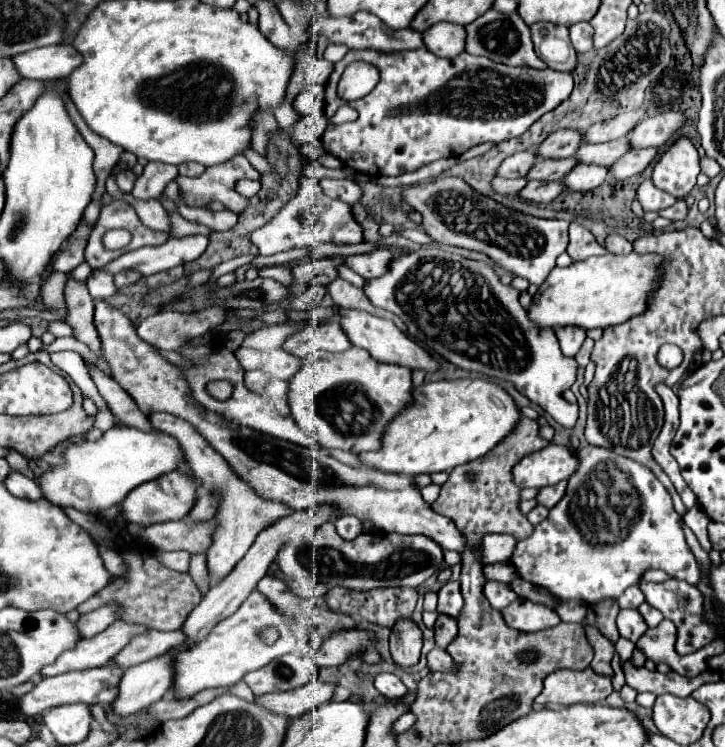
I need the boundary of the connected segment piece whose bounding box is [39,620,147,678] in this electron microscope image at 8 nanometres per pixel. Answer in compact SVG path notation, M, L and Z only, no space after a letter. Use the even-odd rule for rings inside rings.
M123 620L113 622L107 630L93 638L83 638L75 644L73 650L65 650L55 664L45 666L39 674L41 678L45 676L57 676L63 672L71 670L91 670L91 668L101 668L105 666L119 650L127 646L127 642L139 634L145 632L145 626L139 624L127 624Z

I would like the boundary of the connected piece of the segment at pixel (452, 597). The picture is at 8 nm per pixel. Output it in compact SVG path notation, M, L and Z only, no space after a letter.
M449 582L449 584L443 584L439 590L437 590L437 596L439 596L439 612L443 614L449 614L449 616L459 616L461 608L463 608L463 596L461 596L461 584L459 582Z

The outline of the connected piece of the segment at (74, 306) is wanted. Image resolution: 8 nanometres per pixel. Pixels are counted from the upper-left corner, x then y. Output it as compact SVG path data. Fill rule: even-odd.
M67 280L65 298L67 298L67 308L69 308L67 324L73 328L73 338L87 344L89 350L97 356L97 368L105 372L107 376L111 376L107 360L103 358L99 332L95 330L95 324L93 324L93 298L87 292L87 286L83 282Z

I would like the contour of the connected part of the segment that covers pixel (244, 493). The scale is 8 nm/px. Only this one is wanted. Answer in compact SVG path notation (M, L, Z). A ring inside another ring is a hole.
M153 412L149 414L151 424L177 438L177 442L181 444L181 450L185 454L185 460L193 472L193 476L201 482L201 486L213 494L219 496L219 506L217 506L217 514L215 514L215 532L213 532L213 542L207 550L207 564L209 564L209 574L213 576L213 582L219 582L221 578L225 578L235 564L247 554L249 546L253 544L253 540L257 538L257 534L261 530L265 530L269 524L277 522L283 516L293 514L293 510L289 506L285 506L283 502L275 502L275 500L263 500L259 498L253 488L249 488L249 484L239 478L231 466L227 464L227 460L209 446L209 442L205 442L205 438L183 418L173 416L173 414L165 414L165 412Z

